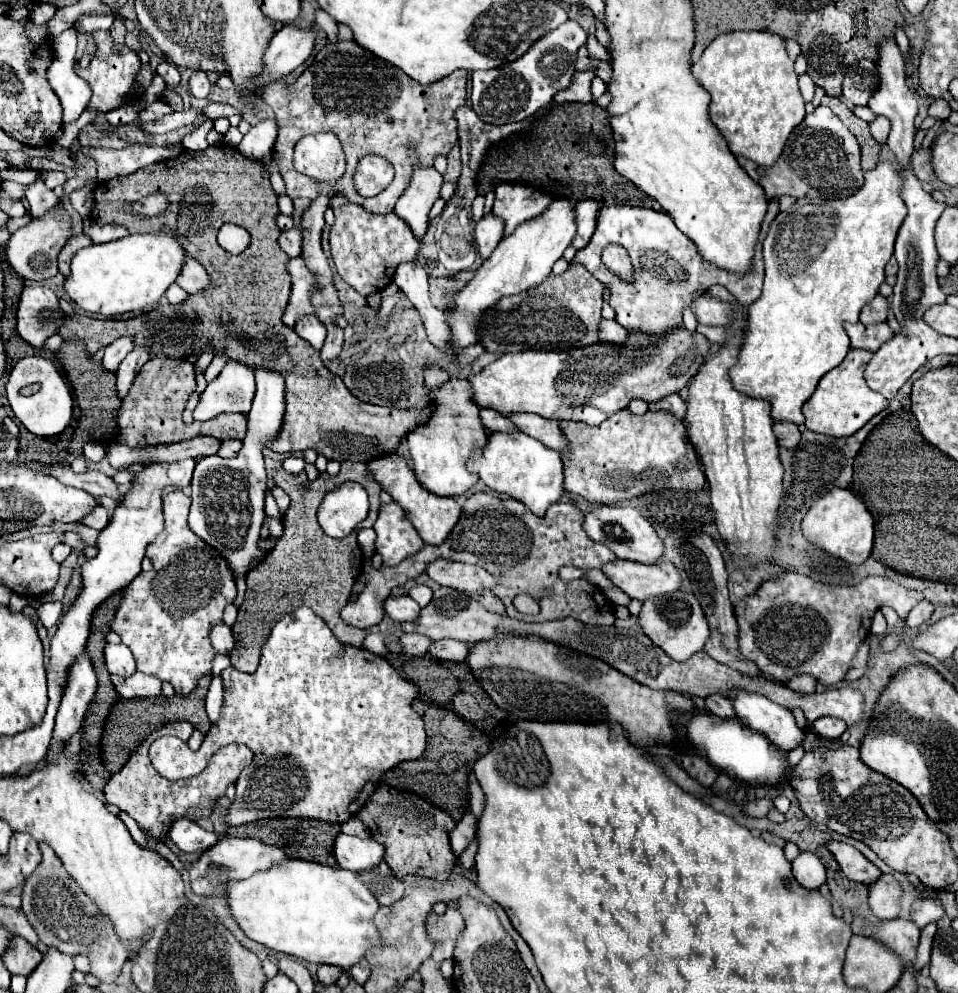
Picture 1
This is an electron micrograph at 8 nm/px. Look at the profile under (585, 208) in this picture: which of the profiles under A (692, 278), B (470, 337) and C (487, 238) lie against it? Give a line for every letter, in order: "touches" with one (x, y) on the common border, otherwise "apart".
A: touches (593, 232)
B: touches (574, 224)
C: apart

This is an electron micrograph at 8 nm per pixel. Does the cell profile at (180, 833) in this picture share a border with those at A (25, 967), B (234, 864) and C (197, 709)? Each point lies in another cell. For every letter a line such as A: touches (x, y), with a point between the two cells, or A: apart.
A: apart
B: touches (210, 847)
C: apart

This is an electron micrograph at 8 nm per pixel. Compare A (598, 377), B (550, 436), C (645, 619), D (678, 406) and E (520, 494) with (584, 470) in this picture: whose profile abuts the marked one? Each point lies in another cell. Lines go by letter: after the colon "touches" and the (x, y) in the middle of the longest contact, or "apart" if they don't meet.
A: touches (592, 424)
B: touches (564, 436)
C: apart
D: touches (667, 411)
E: touches (563, 473)

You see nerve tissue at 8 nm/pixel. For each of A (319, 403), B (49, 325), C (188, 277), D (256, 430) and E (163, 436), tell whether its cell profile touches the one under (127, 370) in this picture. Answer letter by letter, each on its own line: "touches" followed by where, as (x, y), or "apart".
A: touches (145, 345)
B: apart
C: apart
D: apart
E: touches (134, 378)

